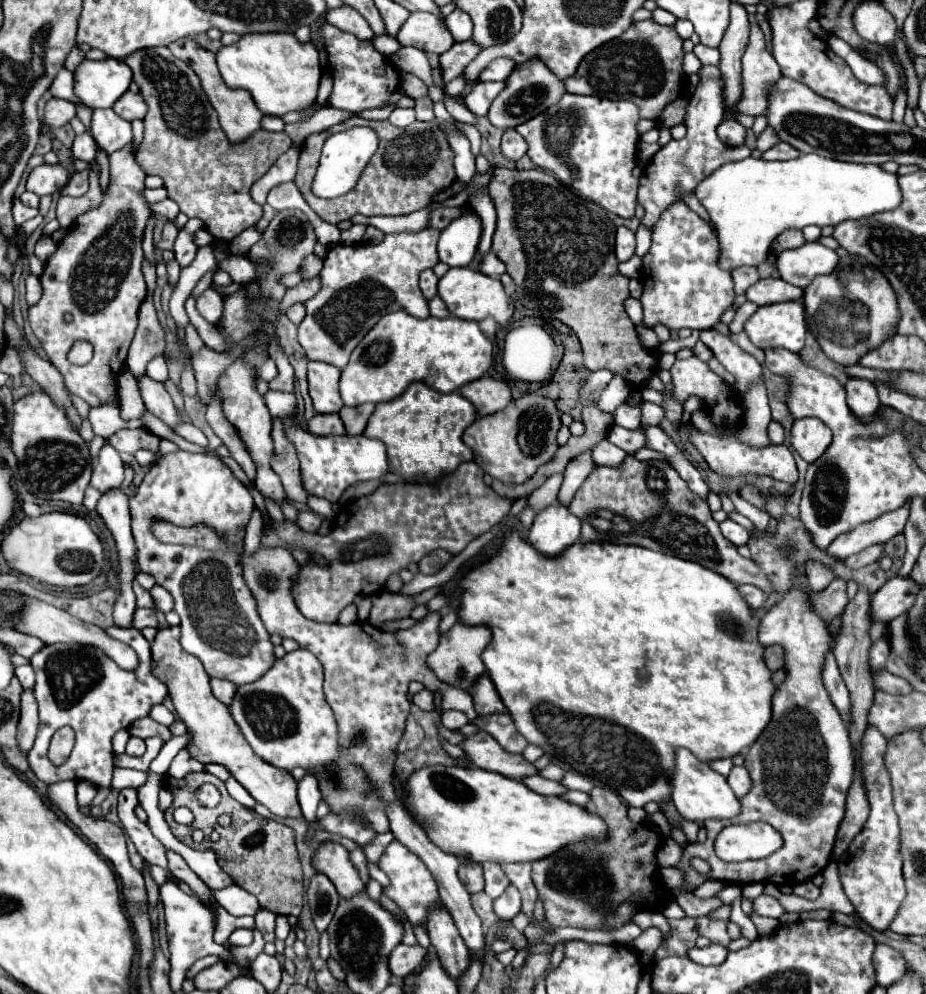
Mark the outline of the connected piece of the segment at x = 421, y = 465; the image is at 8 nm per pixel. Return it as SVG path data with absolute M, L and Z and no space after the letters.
M412 382L402 396L376 404L364 436L386 444L390 472L404 478L414 478L420 474L438 478L474 458L472 450L462 442L462 432L476 420L476 416L474 404L462 398L462 394L442 394L424 382Z

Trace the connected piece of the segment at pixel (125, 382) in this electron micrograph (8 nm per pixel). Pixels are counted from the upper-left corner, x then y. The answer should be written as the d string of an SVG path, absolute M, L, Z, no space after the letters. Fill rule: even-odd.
M128 366L123 368L118 380L119 399L120 399L120 415L122 420L129 421L142 416L146 407L142 402L137 382L131 374Z

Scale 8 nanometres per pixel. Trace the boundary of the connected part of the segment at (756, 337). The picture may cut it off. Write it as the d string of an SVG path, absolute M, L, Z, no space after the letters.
M778 302L760 306L746 322L744 332L758 348L786 348L800 352L806 338L802 302Z

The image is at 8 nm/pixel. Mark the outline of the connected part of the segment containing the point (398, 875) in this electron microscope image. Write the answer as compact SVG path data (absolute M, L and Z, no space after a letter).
M392 840L390 846L380 856L380 860L376 862L376 866L382 872L386 872L386 876L390 878L390 884L382 888L382 894L388 896L392 902L396 902L396 906L406 914L406 918L408 918L408 922L412 926L426 928L430 910L442 906L442 898L438 894L438 884L434 882L434 878L432 878L430 870L426 868L426 864L416 854L406 850L406 846L402 846L400 842Z

